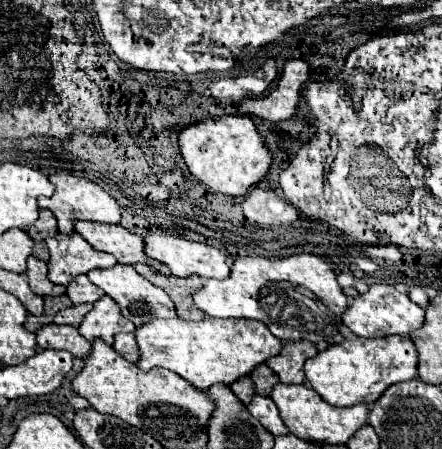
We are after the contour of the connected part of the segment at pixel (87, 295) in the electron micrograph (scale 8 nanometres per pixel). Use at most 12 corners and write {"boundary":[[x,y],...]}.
{"boundary":[[84,274],[66,286],[72,304],[96,302],[104,292]]}

